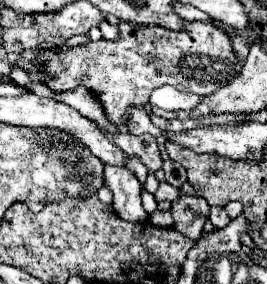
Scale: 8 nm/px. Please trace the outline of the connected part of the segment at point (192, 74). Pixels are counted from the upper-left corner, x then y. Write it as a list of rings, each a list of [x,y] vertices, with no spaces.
[[[120,22],[120,38],[116,42],[98,40],[98,42],[88,42],[84,46],[74,46],[66,52],[40,50],[36,54],[36,50],[28,50],[28,52],[22,52],[22,58],[24,62],[20,66],[24,70],[28,68],[40,70],[38,62],[46,62],[46,70],[40,70],[40,72],[44,74],[44,84],[52,90],[66,92],[66,90],[74,90],[76,86],[84,86],[90,92],[94,92],[104,108],[106,118],[116,126],[122,126],[128,122],[128,108],[132,106],[144,108],[150,94],[162,84],[170,84],[182,92],[194,92],[198,96],[208,96],[228,86],[230,80],[238,76],[242,70],[242,60],[236,58],[230,38],[224,32],[220,32],[220,28],[216,28],[214,24],[202,24],[202,22],[188,22],[188,28],[184,28],[184,32],[168,30],[162,26],[136,26],[134,28],[132,22]]]

